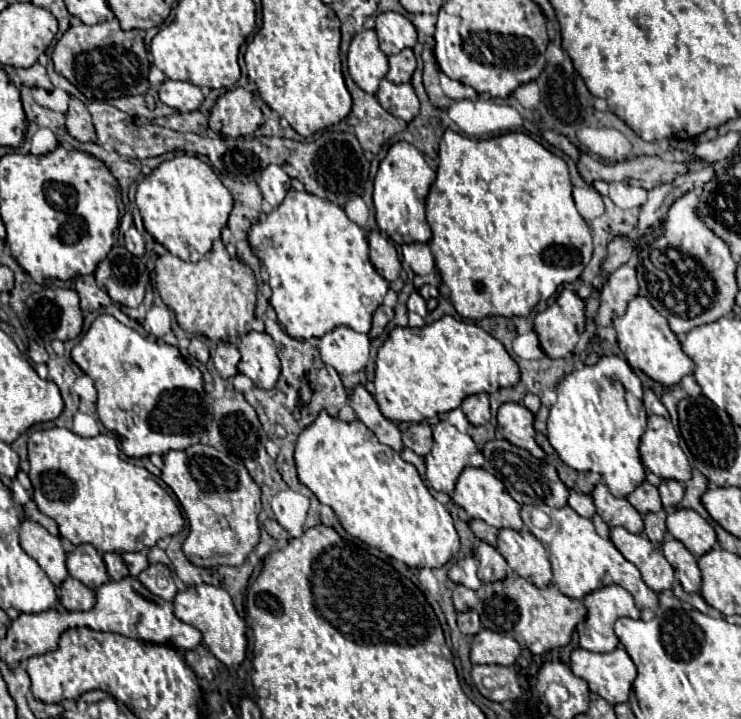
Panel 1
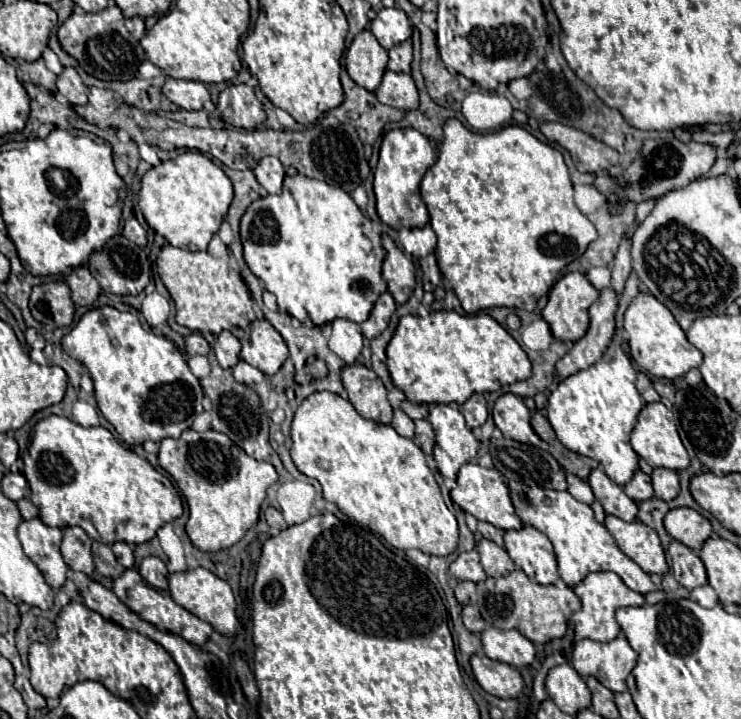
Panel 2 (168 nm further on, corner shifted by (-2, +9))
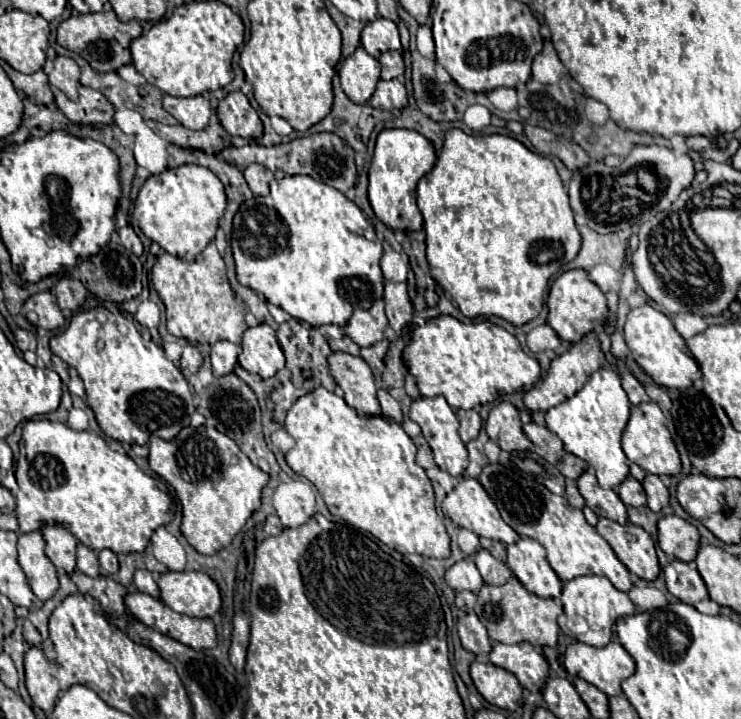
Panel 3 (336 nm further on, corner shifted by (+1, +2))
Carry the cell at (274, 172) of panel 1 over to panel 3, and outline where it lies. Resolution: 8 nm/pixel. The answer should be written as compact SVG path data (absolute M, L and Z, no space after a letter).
M252 163L242 173L244 173L244 179L246 179L246 183L248 183L248 187L250 187L250 191L254 195L268 195L270 193L268 185L274 179L274 175L272 175L270 169L266 169L260 163Z

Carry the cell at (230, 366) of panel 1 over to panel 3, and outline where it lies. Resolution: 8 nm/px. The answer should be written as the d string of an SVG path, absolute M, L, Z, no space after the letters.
M216 341L212 345L212 353L210 353L210 359L212 359L212 371L216 377L222 377L226 373L232 373L234 371L234 365L238 363L236 357L240 353L240 347L230 343L230 341Z

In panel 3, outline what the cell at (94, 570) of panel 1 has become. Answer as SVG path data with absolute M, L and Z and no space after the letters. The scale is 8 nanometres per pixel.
M44 525L40 533L46 541L44 553L52 561L52 565L56 569L72 573L76 567L76 545L78 545L76 537L60 525Z

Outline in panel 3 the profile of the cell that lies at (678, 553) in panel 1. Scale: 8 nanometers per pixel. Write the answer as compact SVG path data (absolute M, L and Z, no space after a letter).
M672 561L664 567L664 579L666 579L666 589L680 601L684 603L698 603L708 597L706 585L696 571L694 563L684 563L684 561Z

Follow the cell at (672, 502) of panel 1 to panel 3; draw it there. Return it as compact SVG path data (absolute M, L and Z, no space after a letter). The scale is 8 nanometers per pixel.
M646 475L642 485L644 485L644 491L648 495L648 503L646 505L652 511L662 511L662 507L668 505L668 489L660 481L660 477L658 475Z

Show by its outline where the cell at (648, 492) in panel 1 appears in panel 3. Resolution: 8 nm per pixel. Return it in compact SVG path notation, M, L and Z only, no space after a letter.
M626 477L620 487L618 487L618 495L626 505L632 507L642 507L646 505L646 495L644 495L644 487L640 481L636 481L634 477Z

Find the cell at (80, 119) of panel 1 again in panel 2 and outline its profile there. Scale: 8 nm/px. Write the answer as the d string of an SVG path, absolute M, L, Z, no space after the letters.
M65 68L57 78L57 90L69 100L69 104L83 106L87 104L87 86L81 82L75 68Z

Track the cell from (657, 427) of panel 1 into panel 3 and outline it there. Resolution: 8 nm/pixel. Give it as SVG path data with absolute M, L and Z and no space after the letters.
M646 401L630 409L630 419L622 435L622 451L628 457L628 461L640 465L640 469L644 469L646 473L678 475L682 469L676 445L672 443L670 431L664 425L664 413L654 401Z

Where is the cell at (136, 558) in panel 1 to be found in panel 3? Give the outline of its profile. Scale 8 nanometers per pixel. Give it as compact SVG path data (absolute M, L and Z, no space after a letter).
M102 549L102 551L98 553L98 563L100 563L100 567L102 567L102 571L104 571L106 575L112 575L112 573L118 571L116 553L112 553L110 549Z

